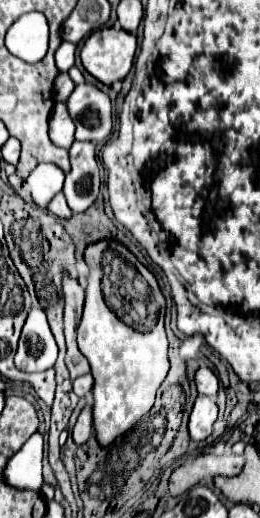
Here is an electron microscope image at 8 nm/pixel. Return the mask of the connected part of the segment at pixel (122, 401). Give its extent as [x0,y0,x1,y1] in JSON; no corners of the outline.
[77,244,169,448]

